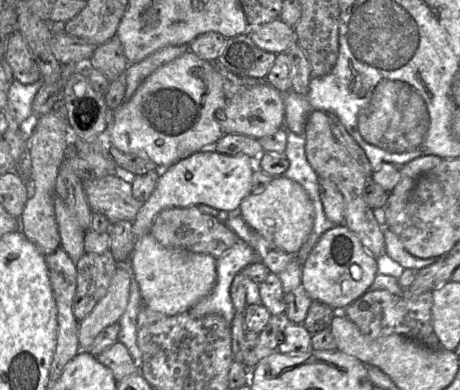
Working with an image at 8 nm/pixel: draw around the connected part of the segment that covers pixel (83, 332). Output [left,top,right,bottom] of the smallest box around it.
[78,262,130,349]

